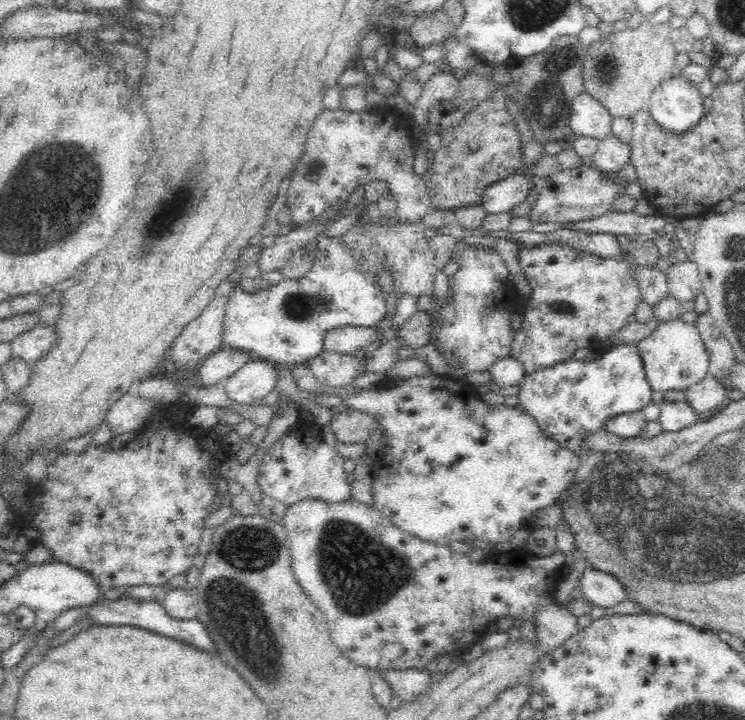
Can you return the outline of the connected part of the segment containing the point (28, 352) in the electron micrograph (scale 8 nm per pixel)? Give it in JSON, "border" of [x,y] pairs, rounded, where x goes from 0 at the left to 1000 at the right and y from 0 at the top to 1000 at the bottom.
{"border":[[[59,449],[21,467],[13,479],[19,493],[43,506],[67,492],[67,486],[75,481],[75,472],[78,472],[75,453]]]}

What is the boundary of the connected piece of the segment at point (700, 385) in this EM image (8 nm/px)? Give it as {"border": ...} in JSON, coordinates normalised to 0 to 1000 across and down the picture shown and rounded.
{"border":[[[948,518],[934,533],[919,542],[922,558],[934,569],[934,575],[969,565],[977,553],[969,531],[953,518]]]}

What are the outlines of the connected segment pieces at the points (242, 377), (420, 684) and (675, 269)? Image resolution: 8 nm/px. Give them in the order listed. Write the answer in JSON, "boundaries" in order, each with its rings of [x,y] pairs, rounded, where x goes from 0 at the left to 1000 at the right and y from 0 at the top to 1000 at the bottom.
{"boundaries":[[[[348,499],[333,501],[311,522],[302,525],[303,550],[315,563],[345,561],[361,544],[369,542],[372,526],[369,507]]],[[[510,929],[506,936],[515,943],[540,975],[550,975],[562,968],[577,950],[576,932],[569,929]]],[[[928,357],[918,367],[907,365],[894,375],[895,408],[910,414],[913,421],[929,417],[942,404],[938,375]]]]}

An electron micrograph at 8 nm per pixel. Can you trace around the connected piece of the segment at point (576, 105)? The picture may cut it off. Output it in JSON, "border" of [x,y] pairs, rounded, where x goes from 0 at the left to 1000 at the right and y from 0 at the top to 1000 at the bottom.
{"border":[[[787,124],[768,140],[764,176],[770,182],[773,192],[812,193],[820,186],[823,167],[813,149]]]}

